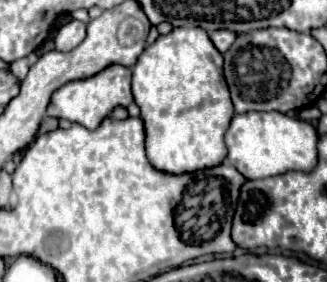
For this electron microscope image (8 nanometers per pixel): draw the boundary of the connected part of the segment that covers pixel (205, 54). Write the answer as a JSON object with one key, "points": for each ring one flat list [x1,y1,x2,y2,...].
{"points":[[174,28,168,36,160,36,156,40,154,46,146,48,138,62,132,66,132,92,134,92,134,102,140,106,140,118,144,120,144,132,146,132,146,158,150,160,150,164,160,170,160,172,168,172,168,174,186,174,192,170,206,170,208,166,218,166,220,162,226,160,226,144,224,144,224,134,230,126,230,120,234,116,234,106,230,100,230,92,222,74,222,54,216,50,216,46,212,44,210,36,206,34,206,30,200,28]]}

